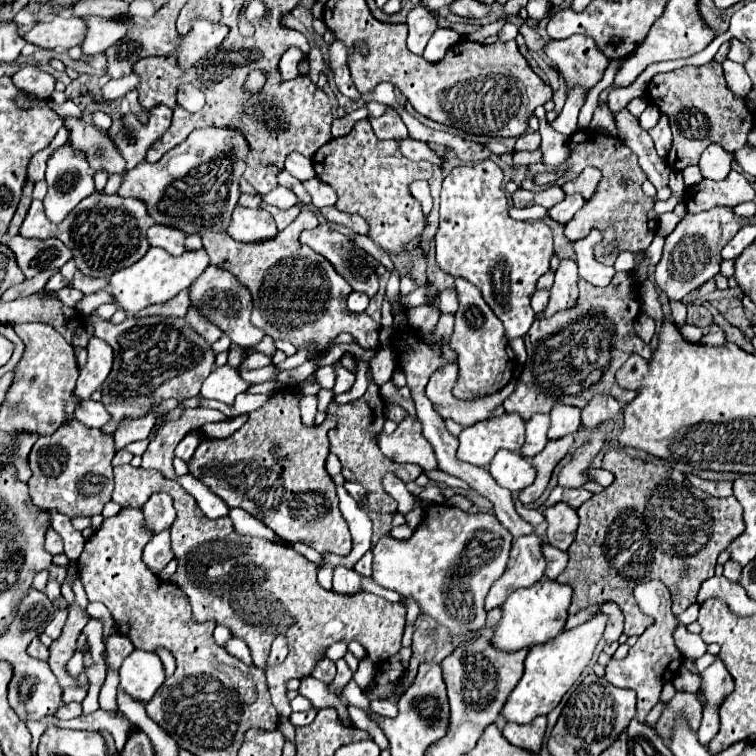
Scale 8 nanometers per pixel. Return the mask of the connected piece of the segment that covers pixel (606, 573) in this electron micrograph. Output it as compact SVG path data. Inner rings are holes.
M612 449L602 459L602 469L608 469L614 473L614 483L606 487L600 495L592 495L584 505L578 509L580 527L574 543L568 549L570 563L568 567L558 575L560 583L568 583L574 589L572 605L568 613L578 613L580 609L602 603L602 601L616 601L620 609L624 611L624 633L626 635L642 635L644 629L652 625L648 621L648 615L644 615L632 595L632 589L638 581L646 579L658 579L666 583L666 587L672 593L672 611L674 615L680 615L686 611L698 595L698 589L702 581L710 579L714 575L716 559L718 555L730 545L732 539L736 539L744 531L742 523L742 507L734 495L716 499L710 495L704 495L704 491L692 487L688 479L680 471L672 471L672 467L666 465L654 465L646 463L642 459L632 459L624 453L624 449ZM682 565L690 567L690 573L686 577L680 575Z

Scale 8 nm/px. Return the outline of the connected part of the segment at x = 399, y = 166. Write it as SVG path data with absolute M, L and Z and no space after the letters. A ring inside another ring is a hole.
M362 119L354 125L354 129L338 139L328 141L324 147L320 149L332 149L324 159L312 159L314 163L314 171L318 175L320 181L324 181L326 185L330 185L336 195L336 209L346 211L346 213L356 213L360 217L366 219L368 223L368 237L378 243L378 247L382 247L386 253L404 253L406 245L414 239L420 239L424 229L426 229L426 215L422 213L422 205L410 195L410 183L420 179L420 177L432 177L432 165L428 161L410 161L406 159L400 151L398 145L394 141L380 141L376 139L372 125L368 119Z

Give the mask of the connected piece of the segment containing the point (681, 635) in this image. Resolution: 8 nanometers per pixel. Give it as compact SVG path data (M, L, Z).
M680 625L676 629L674 639L676 639L676 645L678 645L680 653L684 655L684 659L698 659L698 657L702 657L706 653L708 645L702 641L702 637L692 635L684 625Z

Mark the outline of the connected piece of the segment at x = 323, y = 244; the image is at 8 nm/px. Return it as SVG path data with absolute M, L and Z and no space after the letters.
M322 221L316 229L310 229L310 231L302 231L300 233L300 243L312 247L316 253L324 255L332 265L334 269L344 275L344 279L348 279L350 287L360 291L360 293L366 293L370 297L374 297L378 293L378 275L376 275L376 267L378 267L378 261L368 255L364 249L358 249L352 239L348 235L342 235L340 231L334 231L330 229L330 225L326 221Z

